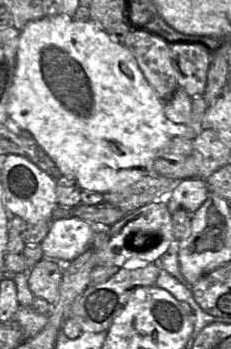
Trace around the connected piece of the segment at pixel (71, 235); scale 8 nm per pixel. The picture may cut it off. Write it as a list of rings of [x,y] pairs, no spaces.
[[[77,217],[51,220],[50,230],[40,244],[44,258],[70,262],[91,246],[96,232],[102,229]]]

